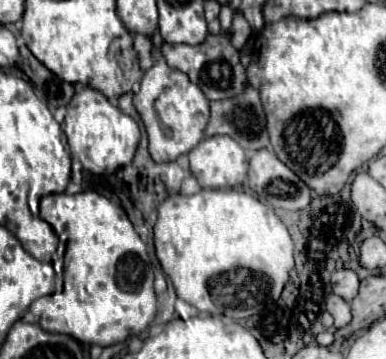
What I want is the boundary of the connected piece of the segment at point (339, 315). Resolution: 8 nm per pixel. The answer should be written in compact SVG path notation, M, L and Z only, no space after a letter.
M329 295L329 297L327 297L327 311L333 315L337 329L339 329L339 327L345 327L345 325L351 321L349 303L343 301L343 299L337 297L337 295Z

